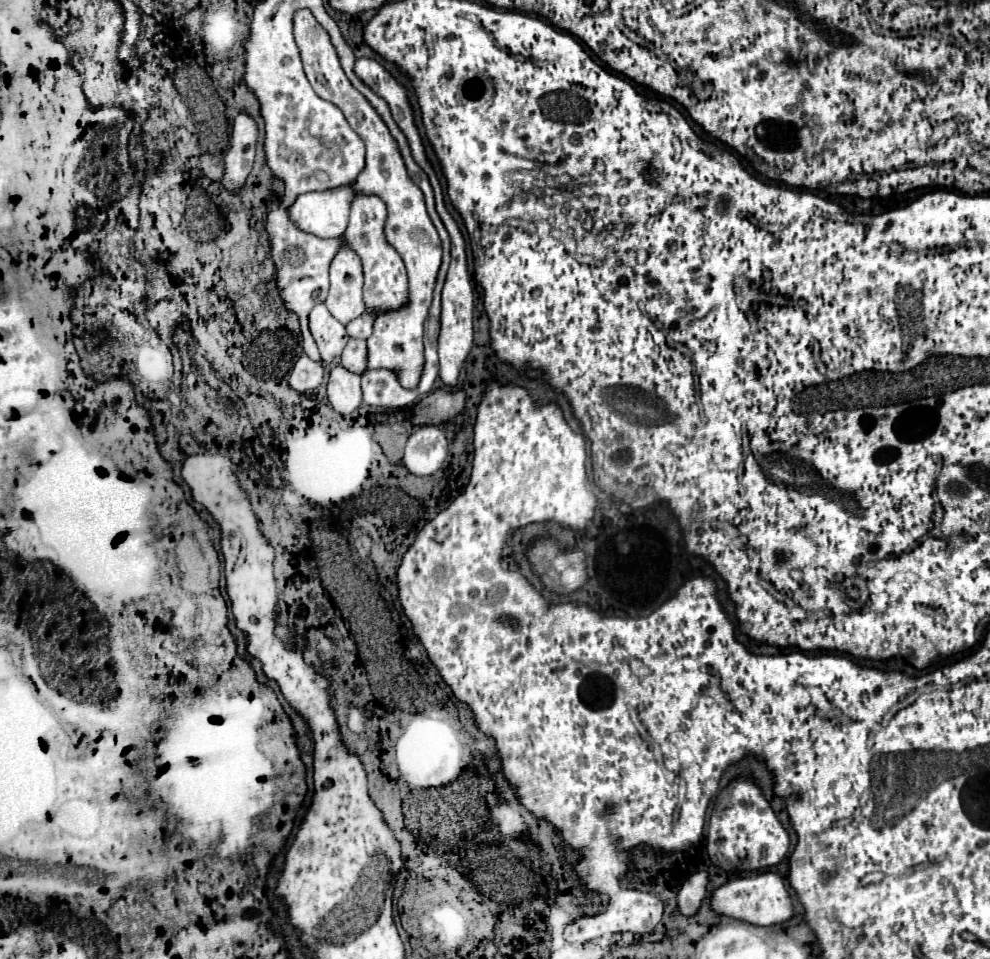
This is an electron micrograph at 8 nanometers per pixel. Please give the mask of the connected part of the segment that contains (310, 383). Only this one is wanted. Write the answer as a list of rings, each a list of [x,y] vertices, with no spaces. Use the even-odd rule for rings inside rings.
[[[302,354],[298,358],[292,374],[290,374],[288,386],[290,386],[290,390],[294,390],[298,394],[304,394],[304,392],[316,388],[322,382],[322,374],[324,374],[322,362],[314,362],[306,354]]]

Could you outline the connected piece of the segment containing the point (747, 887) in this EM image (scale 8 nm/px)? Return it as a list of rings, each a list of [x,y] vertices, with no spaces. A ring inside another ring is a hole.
[[[764,872],[758,876],[748,878],[736,878],[722,886],[718,886],[710,896],[710,908],[716,916],[728,916],[758,926],[772,926],[786,922],[794,910],[792,910],[792,898],[788,890],[782,884],[782,878],[774,872]]]

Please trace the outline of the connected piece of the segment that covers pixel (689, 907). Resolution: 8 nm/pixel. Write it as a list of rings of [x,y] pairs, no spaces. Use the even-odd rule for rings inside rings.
[[[696,872],[692,874],[678,892],[678,912],[684,916],[692,916],[698,912],[702,900],[708,896],[708,874]]]

